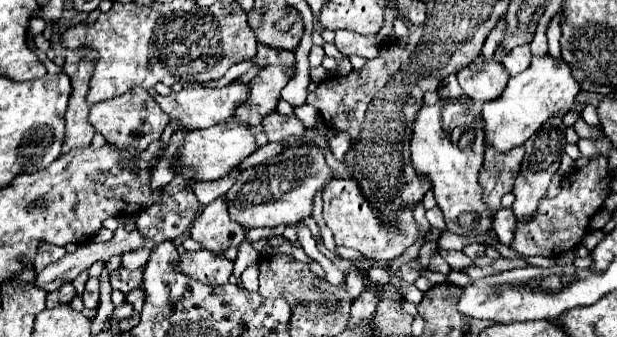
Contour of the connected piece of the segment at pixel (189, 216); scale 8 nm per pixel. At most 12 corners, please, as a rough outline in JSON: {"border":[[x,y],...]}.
{"border":[[174,177],[162,201],[144,209],[144,247],[123,253],[122,266],[144,267],[154,245],[188,231],[198,199],[192,179]]}

